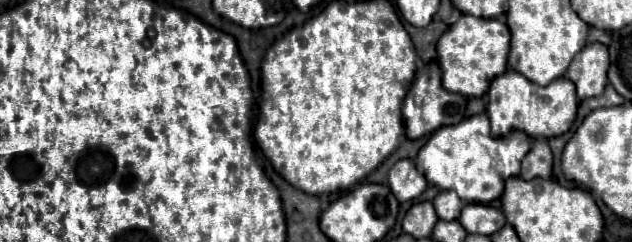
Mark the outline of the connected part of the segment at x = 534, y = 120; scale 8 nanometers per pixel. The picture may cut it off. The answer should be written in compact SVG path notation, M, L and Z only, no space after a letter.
M509 69L505 75L499 75L489 91L487 91L487 117L491 121L491 135L505 137L513 129L523 131L529 137L557 137L569 131L569 127L575 121L577 115L577 95L575 87L569 83L569 79L555 79L547 87L539 87L525 79L521 73Z

